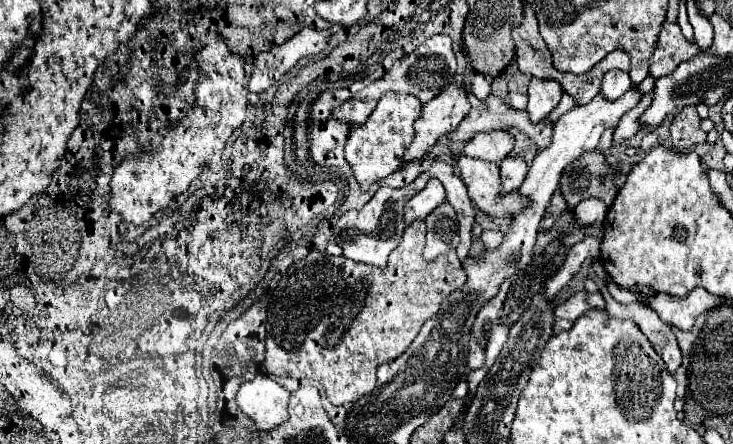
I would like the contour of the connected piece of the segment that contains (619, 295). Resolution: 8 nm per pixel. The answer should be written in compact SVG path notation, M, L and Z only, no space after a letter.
M610 283L610 285L608 285L608 291L610 291L610 295L612 295L618 303L632 303L632 301L638 301L638 293L628 291L628 289L622 289L622 287L618 287L616 283Z

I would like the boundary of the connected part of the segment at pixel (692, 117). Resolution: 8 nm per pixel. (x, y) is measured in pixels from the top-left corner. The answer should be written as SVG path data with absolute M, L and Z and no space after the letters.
M696 105L684 107L670 123L670 137L678 151L706 141L706 133L700 129L700 117Z

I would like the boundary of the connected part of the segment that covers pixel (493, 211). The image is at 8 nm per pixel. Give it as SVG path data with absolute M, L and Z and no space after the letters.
M462 153L458 157L458 167L472 203L486 215L498 219L512 219L526 207L530 207L530 197L520 195L520 191L510 191L504 197L498 197L498 193L502 191L502 179L500 167L496 163L470 159Z

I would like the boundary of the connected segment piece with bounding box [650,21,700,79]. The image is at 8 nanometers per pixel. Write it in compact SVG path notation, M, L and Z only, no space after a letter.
M664 21L660 39L658 39L658 47L654 51L654 57L650 57L650 75L656 79L662 75L668 75L682 61L688 61L698 53L700 53L700 47L696 43L684 39L678 23Z

